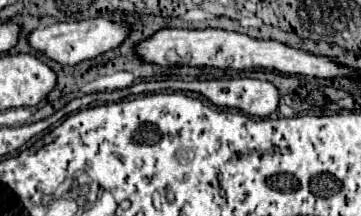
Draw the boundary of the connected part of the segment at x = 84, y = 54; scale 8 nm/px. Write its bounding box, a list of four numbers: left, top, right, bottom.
[28,19,128,65]

